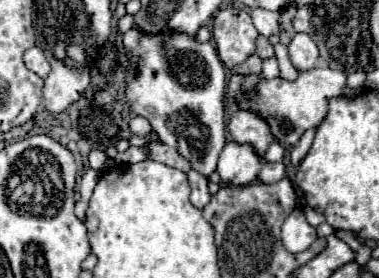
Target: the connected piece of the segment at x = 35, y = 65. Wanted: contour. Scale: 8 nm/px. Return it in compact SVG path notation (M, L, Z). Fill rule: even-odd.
M34 46L34 48L30 48L30 50L24 52L24 64L26 64L32 72L36 72L40 78L46 78L48 72L50 72L50 64L48 64L44 52L42 52L38 46Z

